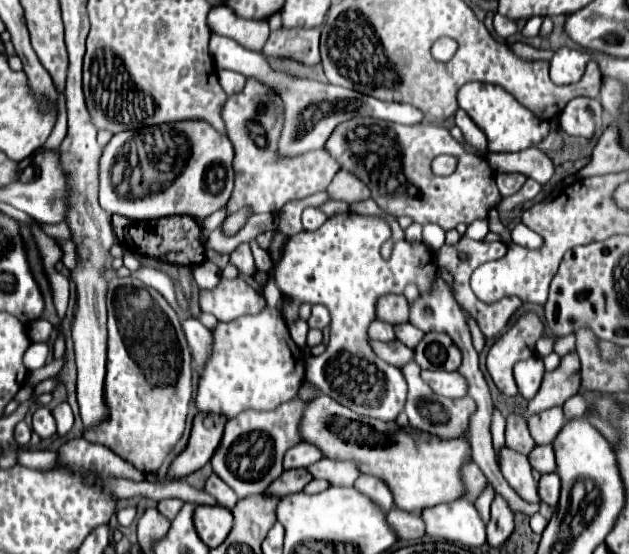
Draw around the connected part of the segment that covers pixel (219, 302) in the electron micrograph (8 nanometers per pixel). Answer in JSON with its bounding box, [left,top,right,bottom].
[199,278,265,322]

